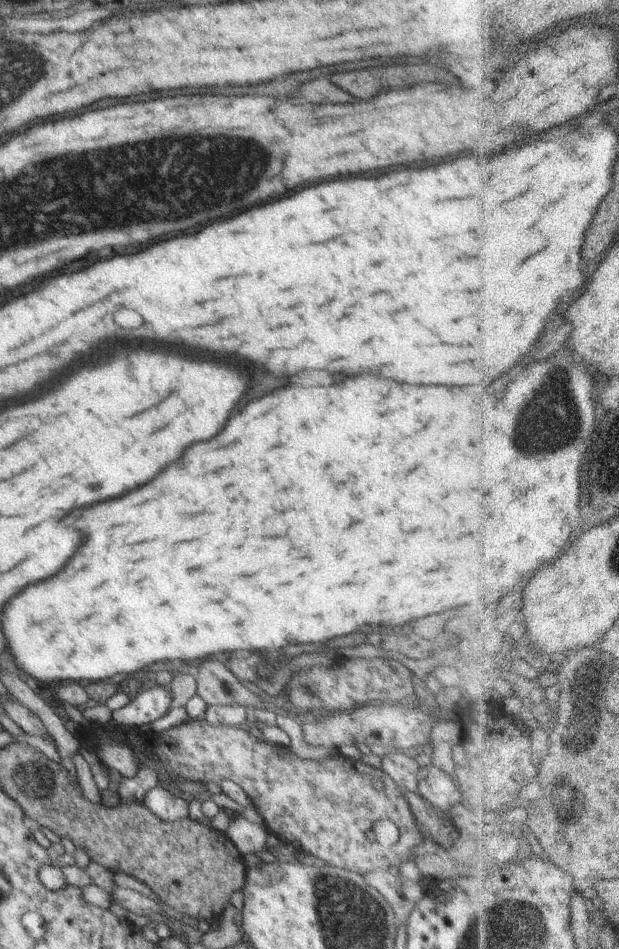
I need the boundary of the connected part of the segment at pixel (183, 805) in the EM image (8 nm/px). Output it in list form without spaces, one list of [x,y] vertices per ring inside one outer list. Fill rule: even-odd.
[[[160,785],[152,787],[145,794],[145,800],[142,803],[162,820],[172,822],[189,816],[189,798],[171,788],[165,789]]]

